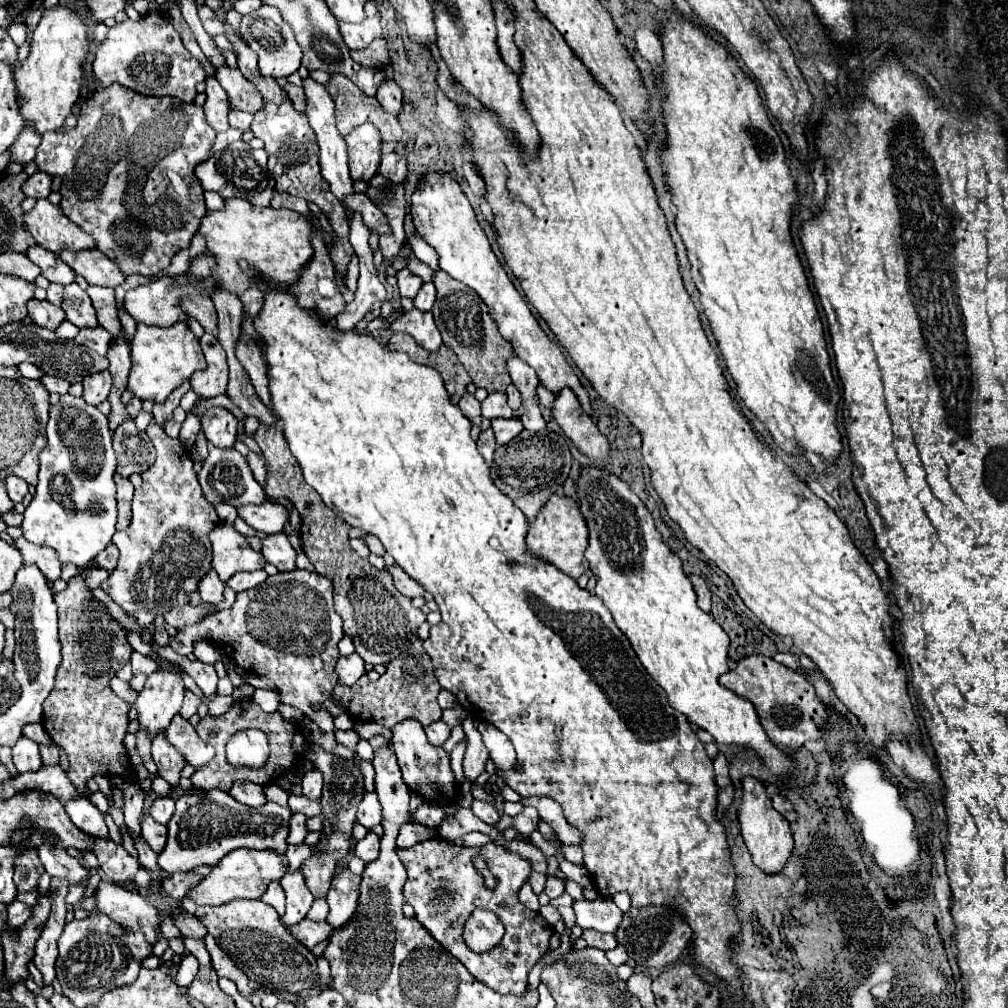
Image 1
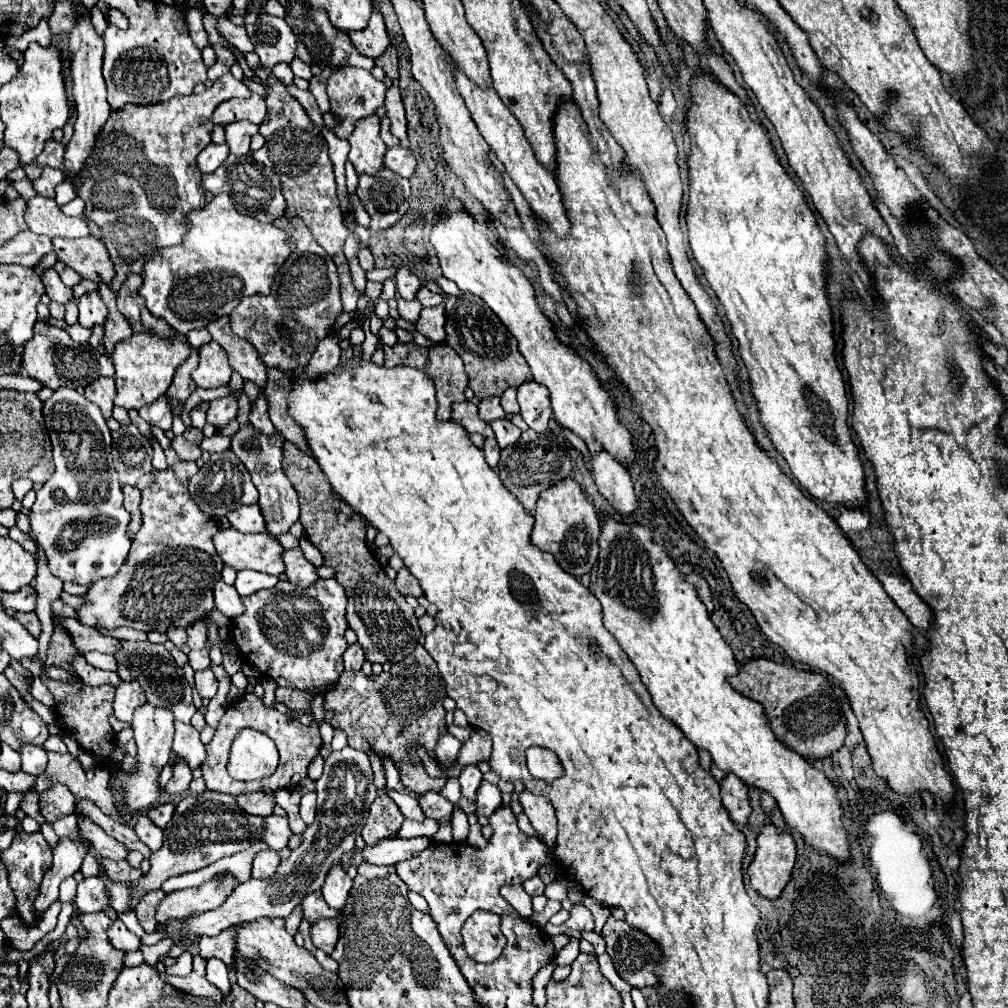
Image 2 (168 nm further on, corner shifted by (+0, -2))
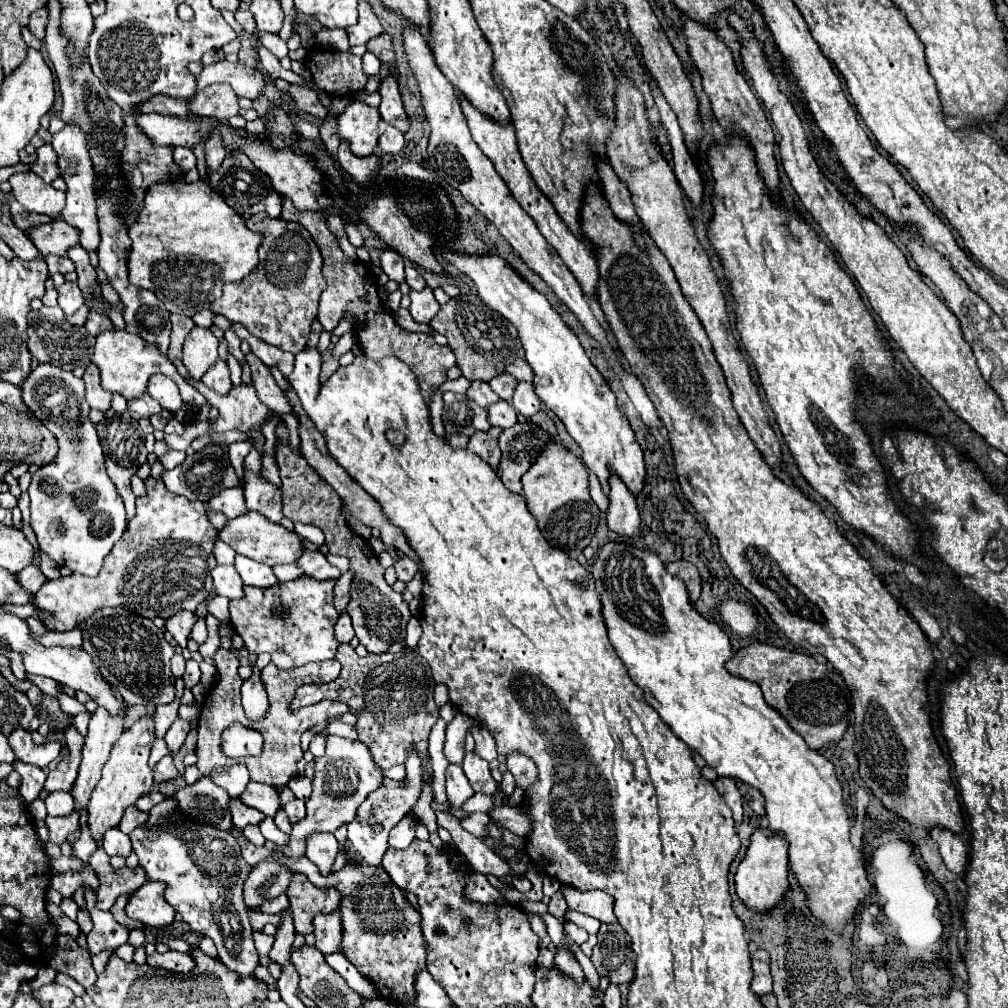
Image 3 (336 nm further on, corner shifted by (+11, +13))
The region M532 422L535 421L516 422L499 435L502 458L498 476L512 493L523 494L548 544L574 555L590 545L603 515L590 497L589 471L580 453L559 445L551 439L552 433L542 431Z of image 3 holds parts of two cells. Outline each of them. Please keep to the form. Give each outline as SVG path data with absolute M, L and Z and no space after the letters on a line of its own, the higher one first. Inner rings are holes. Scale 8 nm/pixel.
M535 421L516 422L516 425L504 429L498 437L502 453L498 476L512 493L521 494L521 477L552 440L552 433L542 431L532 422Z
M551 440L521 477L521 494L544 539L556 550L571 555L582 552L582 549L590 545L599 519L603 516L590 497L588 474L589 471L578 451L566 449Z

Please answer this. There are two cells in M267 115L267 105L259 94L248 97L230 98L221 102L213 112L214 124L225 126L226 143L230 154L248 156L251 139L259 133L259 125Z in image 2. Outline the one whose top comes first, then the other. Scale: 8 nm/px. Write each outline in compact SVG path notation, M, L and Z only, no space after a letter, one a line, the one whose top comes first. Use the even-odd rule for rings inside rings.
M250 93L248 97L230 98L221 102L213 112L214 124L227 126L231 122L247 120L255 125L261 125L267 115L267 105L259 94Z
M239 120L225 126L226 143L229 144L230 154L237 157L248 156L251 139L259 133L259 125Z

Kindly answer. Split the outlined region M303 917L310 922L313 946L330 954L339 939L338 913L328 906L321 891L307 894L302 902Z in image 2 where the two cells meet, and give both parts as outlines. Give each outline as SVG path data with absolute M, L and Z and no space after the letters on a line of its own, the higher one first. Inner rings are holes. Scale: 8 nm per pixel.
M315 891L307 894L302 902L303 917L306 918L310 924L319 921L323 918L336 918L338 913L334 908L328 906L321 891Z
M338 917L323 918L310 925L310 937L313 940L313 946L329 955L337 945L337 939L339 939Z

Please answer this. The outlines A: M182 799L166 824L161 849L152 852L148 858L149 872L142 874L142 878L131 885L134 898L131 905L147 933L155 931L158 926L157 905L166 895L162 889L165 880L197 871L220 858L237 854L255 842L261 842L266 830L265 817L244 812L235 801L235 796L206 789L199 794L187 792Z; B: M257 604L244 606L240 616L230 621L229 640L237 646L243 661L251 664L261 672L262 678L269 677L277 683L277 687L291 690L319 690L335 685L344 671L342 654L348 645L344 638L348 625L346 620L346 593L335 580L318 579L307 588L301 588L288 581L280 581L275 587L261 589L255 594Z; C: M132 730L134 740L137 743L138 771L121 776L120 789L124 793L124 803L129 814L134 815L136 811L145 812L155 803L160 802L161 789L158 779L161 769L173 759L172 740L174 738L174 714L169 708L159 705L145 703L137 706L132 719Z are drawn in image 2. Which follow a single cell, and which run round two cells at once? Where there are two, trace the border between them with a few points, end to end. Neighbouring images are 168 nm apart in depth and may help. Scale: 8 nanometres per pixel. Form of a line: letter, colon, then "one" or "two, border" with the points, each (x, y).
A: two, border (161, 889), (150, 889), (134, 907)
B: one
C: one

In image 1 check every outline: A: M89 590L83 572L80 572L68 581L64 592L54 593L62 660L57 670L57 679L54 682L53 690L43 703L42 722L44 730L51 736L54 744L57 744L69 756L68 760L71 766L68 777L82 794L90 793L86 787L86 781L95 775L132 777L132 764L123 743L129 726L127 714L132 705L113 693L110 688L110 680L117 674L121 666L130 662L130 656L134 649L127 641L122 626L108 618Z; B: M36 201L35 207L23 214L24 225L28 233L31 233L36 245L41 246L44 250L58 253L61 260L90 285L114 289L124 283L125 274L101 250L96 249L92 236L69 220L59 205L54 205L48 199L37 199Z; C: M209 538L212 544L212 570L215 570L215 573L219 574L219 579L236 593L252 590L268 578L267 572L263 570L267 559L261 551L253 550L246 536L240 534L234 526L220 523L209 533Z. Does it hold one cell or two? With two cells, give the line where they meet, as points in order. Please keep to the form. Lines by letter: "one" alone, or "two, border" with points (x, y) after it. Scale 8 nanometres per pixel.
A: one
B: two, border (95, 249), (73, 250), (63, 248), (58, 253)
C: two, border (262, 569), (235, 572), (225, 584)

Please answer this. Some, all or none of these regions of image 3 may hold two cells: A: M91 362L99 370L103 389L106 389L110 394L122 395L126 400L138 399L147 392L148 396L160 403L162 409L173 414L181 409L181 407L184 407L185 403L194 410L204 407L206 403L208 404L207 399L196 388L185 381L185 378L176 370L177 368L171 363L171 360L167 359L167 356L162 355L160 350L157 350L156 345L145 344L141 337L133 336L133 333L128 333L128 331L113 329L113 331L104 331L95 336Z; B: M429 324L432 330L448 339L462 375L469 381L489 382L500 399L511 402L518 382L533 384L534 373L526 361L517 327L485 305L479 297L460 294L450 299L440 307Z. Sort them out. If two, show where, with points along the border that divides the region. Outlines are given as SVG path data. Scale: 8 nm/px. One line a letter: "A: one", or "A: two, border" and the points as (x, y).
A: two, border (147, 391), (147, 380), (156, 372), (162, 372), (176, 383), (180, 396), (185, 402)
B: two, border (488, 381), (503, 372), (508, 372), (518, 381)

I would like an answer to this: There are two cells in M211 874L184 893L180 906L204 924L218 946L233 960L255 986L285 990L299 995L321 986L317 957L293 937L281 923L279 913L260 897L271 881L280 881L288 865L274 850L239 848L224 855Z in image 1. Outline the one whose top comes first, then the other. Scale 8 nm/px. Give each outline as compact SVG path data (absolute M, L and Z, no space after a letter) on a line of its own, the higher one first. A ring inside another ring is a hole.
M239 848L224 855L222 861L214 866L211 874L203 877L196 886L184 893L184 899L192 900L199 906L221 906L236 899L260 899L271 881L280 881L288 871L288 865L274 850L255 850Z
M182 899L180 906L204 924L208 934L255 986L262 985L269 991L278 988L296 995L321 986L317 957L313 951L293 937L288 927L281 923L275 908L261 899L236 899L221 906L199 906L192 900Z

